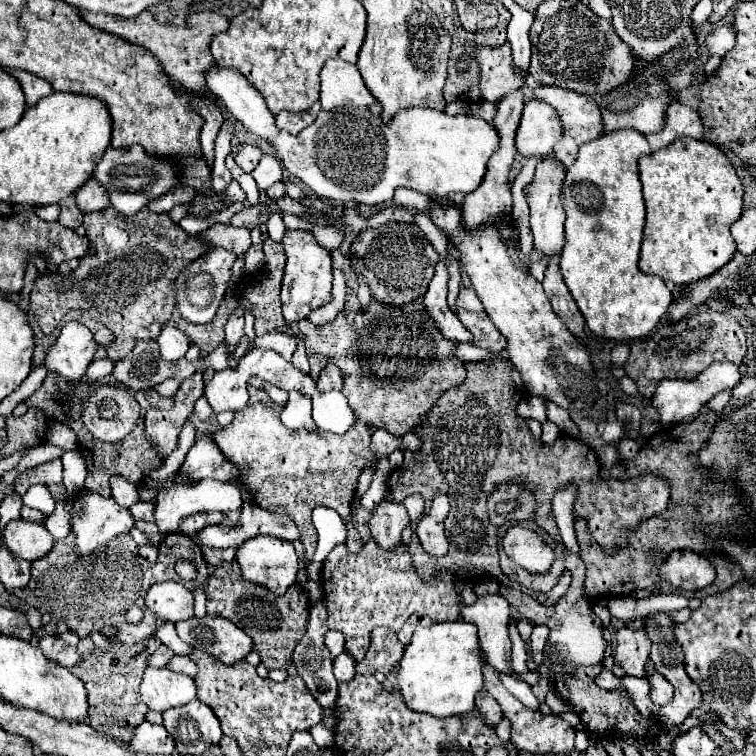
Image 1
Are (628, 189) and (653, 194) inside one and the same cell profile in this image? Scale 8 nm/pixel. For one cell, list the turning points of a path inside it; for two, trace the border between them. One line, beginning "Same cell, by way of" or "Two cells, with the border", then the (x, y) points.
Two cells, with the border (653, 152), (652, 154), (640, 157), (638, 161), (639, 178), (646, 208), (646, 224), (644, 225), (639, 254), (639, 268), (642, 273), (646, 274)

